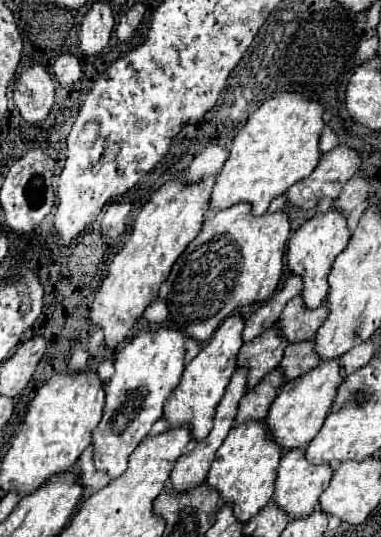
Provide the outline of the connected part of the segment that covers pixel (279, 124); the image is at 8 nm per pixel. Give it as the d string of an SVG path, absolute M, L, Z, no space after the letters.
M282 92L282 94L266 100L248 118L244 128L232 140L232 150L228 154L228 160L224 162L220 174L216 176L216 184L214 184L214 190L210 196L210 210L224 210L232 204L248 202L248 204L252 204L250 212L254 216L260 216L268 210L270 200L284 194L292 184L304 180L316 168L316 164L320 160L318 140L320 140L320 130L324 128L322 114L324 114L322 104L314 98L304 98L300 92Z

